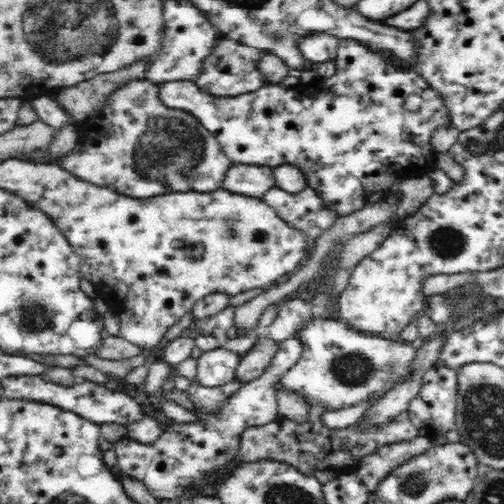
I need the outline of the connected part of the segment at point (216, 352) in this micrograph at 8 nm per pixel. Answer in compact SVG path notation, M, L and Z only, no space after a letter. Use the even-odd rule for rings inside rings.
M222 348L203 351L197 358L197 375L195 380L207 387L223 386L234 380L234 367L240 354Z

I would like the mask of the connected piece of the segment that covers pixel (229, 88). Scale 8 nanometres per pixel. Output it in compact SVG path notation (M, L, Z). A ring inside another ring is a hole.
M222 34L217 38L208 54L200 60L200 68L193 82L202 93L211 96L230 96L244 94L256 90L264 84L264 80L256 69L256 60L262 51L242 45L239 41L232 40L228 35Z

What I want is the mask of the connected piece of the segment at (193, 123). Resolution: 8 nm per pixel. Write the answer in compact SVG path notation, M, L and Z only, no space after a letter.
M148 79L134 81L124 89L118 90L108 100L108 106L102 113L88 117L76 127L79 135L77 150L64 156L64 162L58 165L74 171L74 174L87 182L108 186L134 198L150 198L158 194L186 191L210 193L222 188L228 166L231 167L234 163L222 154L218 141L194 116L164 106L157 96L158 89Z

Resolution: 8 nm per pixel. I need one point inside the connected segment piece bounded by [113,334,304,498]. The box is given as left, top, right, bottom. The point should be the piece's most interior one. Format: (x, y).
(179, 459)

